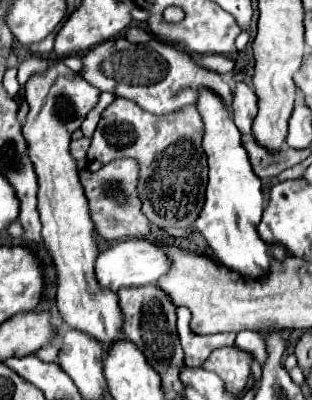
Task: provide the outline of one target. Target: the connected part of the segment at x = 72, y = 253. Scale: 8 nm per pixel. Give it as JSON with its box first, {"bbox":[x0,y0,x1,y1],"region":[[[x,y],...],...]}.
{"bbox":[24,62,124,352],"region":[[[62,62],[30,76],[24,90],[26,102],[30,106],[24,124],[24,138],[28,142],[28,154],[40,186],[38,212],[42,220],[42,238],[58,272],[56,304],[68,328],[92,336],[102,344],[102,350],[108,352],[114,342],[124,340],[124,316],[118,306],[118,294],[102,288],[96,280],[94,264],[100,254],[96,242],[96,226],[90,218],[76,158],[70,154],[70,134],[80,128],[86,114],[96,106],[100,90],[78,78],[78,74],[70,72]]]}

